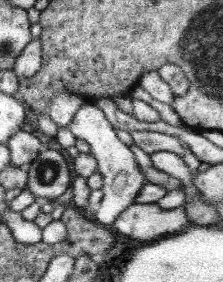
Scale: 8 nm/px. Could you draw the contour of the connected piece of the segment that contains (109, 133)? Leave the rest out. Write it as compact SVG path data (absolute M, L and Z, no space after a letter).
M91 102L86 103L74 113L73 119L67 126L68 130L80 140L89 144L92 156L97 160L97 172L103 176L103 192L100 206L91 216L95 222L102 225L112 226L116 217L130 205L133 205L134 199L138 196L138 192L142 190L142 186L147 180L144 178L143 172L138 168L133 152L129 149L129 145L118 139L115 128L105 116L100 108Z

